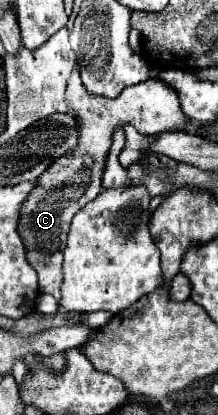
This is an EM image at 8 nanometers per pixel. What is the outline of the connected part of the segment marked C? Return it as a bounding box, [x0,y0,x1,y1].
[18,70,190,298]

